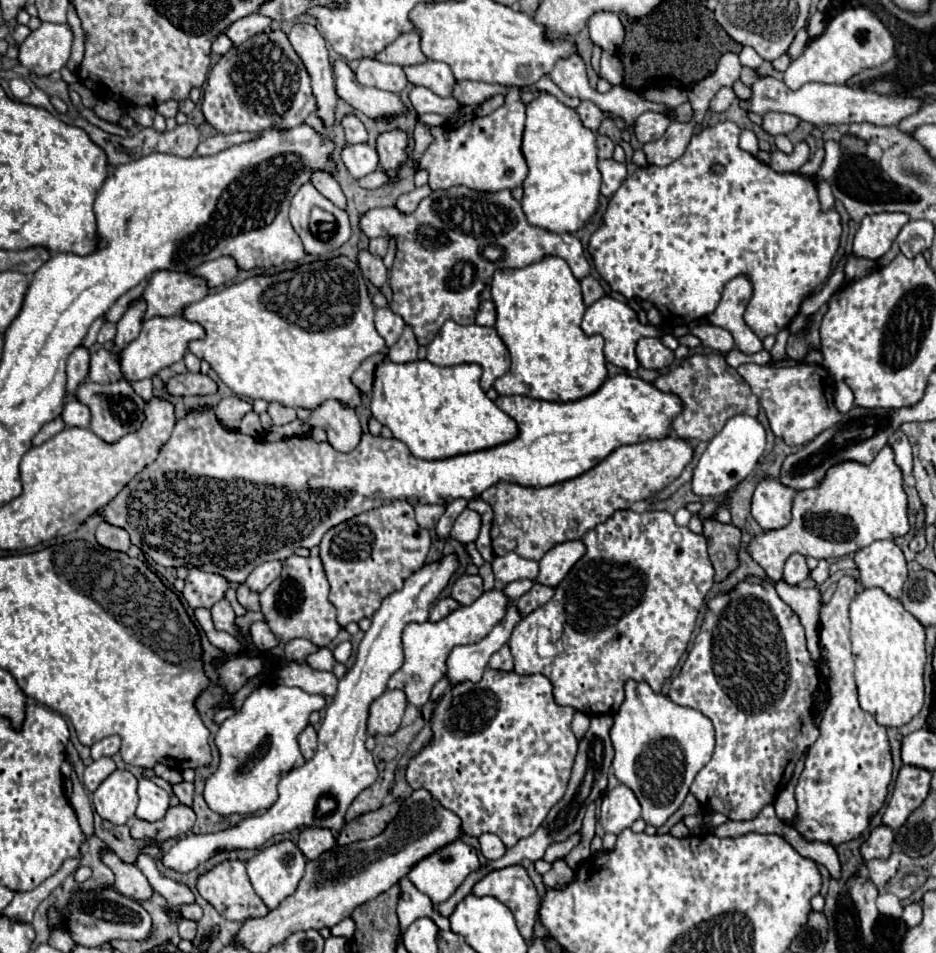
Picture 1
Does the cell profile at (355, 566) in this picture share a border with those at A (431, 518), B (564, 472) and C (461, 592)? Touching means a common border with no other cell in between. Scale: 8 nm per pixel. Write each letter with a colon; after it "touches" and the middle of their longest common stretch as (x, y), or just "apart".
A: touches (419, 523)
B: touches (365, 511)
C: apart

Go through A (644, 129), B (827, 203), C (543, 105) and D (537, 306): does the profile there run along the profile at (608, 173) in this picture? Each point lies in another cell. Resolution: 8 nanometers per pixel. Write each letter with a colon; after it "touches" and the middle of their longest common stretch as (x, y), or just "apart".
A: apart
B: apart
C: touches (601, 177)
D: apart

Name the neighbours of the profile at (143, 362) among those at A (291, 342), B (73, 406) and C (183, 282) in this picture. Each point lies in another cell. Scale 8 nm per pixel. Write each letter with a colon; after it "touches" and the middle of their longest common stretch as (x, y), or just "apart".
A: touches (196, 323)
B: apart
C: touches (161, 316)

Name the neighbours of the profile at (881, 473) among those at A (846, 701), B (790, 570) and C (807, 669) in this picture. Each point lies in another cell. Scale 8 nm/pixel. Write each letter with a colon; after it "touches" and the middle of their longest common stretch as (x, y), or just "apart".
A: touches (820, 623)
B: touches (783, 568)
C: touches (797, 616)

